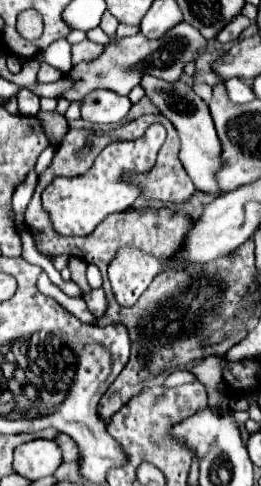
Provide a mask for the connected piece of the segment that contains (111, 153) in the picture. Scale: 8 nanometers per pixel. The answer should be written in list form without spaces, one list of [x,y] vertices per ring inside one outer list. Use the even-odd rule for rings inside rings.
[[[154,122],[144,136],[130,142],[112,142],[106,146],[100,156],[96,158],[90,172],[76,178],[56,178],[44,192],[42,192],[42,206],[50,216],[50,224],[54,232],[60,236],[86,236],[90,234],[108,214],[128,210],[130,204],[140,196],[136,186],[130,186],[120,180],[124,170],[146,172],[154,166],[156,154],[166,140],[166,128],[160,122]]]

